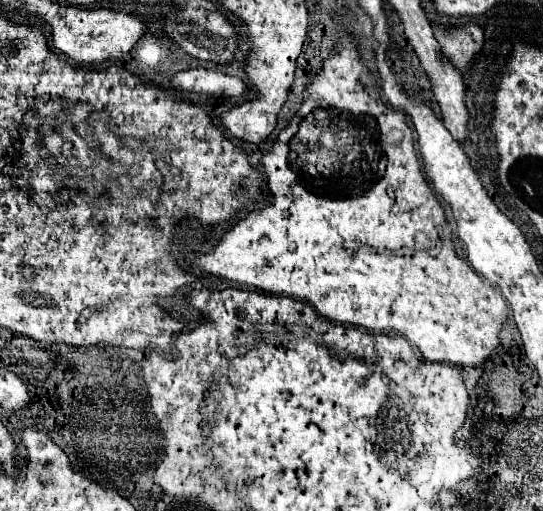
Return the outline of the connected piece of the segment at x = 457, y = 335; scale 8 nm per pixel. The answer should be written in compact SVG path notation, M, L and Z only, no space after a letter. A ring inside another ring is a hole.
M343 39L343 45L339 45L339 53L335 57L331 57L331 61L327 61L327 67L323 69L323 73L319 77L313 77L311 85L307 87L307 101L303 103L297 117L281 131L279 141L273 145L273 149L263 155L263 167L265 167L265 173L267 173L267 185L269 185L271 201L263 207L263 211L261 209L251 211L243 221L235 223L223 235L223 239L215 245L213 253L207 253L207 255L185 253L185 257L191 259L193 265L199 265L203 273L217 275L221 279L255 285L263 291L277 293L277 295L285 293L285 295L295 297L299 301L309 301L319 311L319 315L323 315L325 319L329 319L336 325L355 327L362 333L371 333L371 335L389 333L389 335L405 337L411 345L411 349L415 351L415 355L421 361L449 365L450 367L455 366L457 370L466 366L479 367L483 365L483 359L487 359L493 353L493 349L499 345L499 331L501 331L503 323L507 321L507 301L499 291L495 291L491 285L487 285L467 265L467 261L461 255L455 253L453 241L449 239L449 225L445 221L445 211L443 211L441 203L437 201L437 197L433 195L431 187L427 185L427 181L423 177L421 163L419 163L415 149L413 149L413 133L411 133L409 125L405 123L405 115L381 101L379 87L375 85L373 75L369 73L369 69L363 63L359 63L357 49L355 49L353 43L349 45L349 39ZM291 139L301 141L303 149L315 149L315 155L311 155L313 159L309 159L309 163L307 163L307 167L309 167L307 177L305 177L305 173L301 173L301 175L295 173L291 163L289 163L289 151L291 151L289 143L291 143Z

